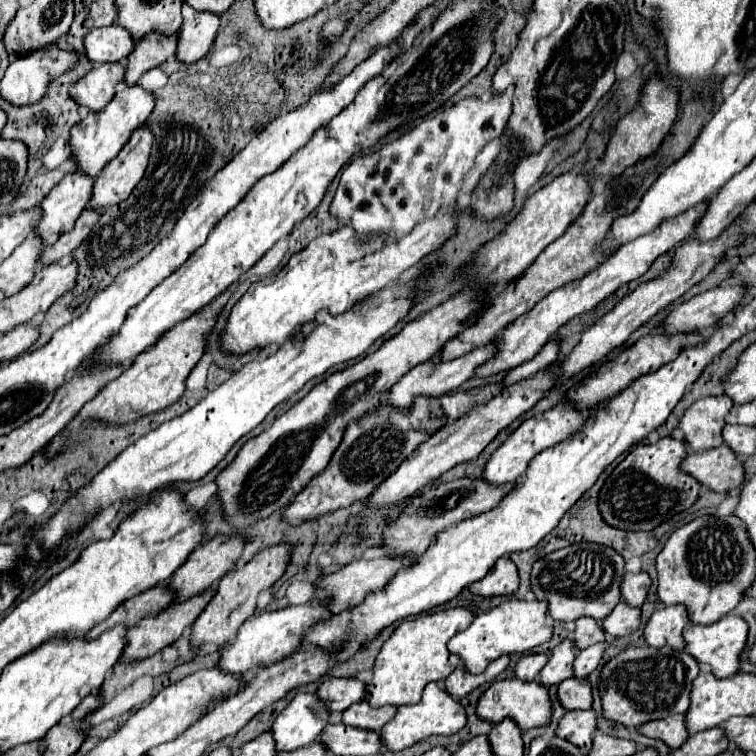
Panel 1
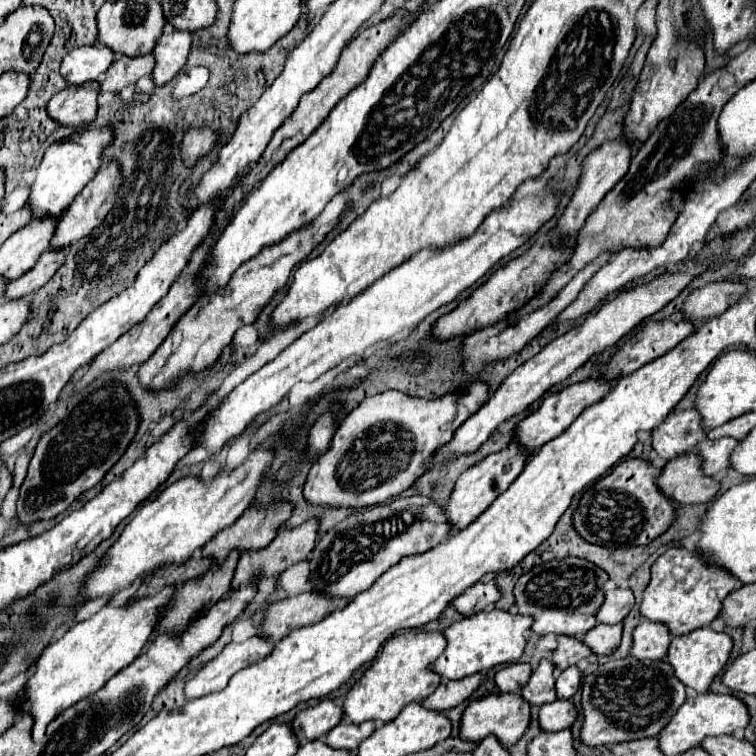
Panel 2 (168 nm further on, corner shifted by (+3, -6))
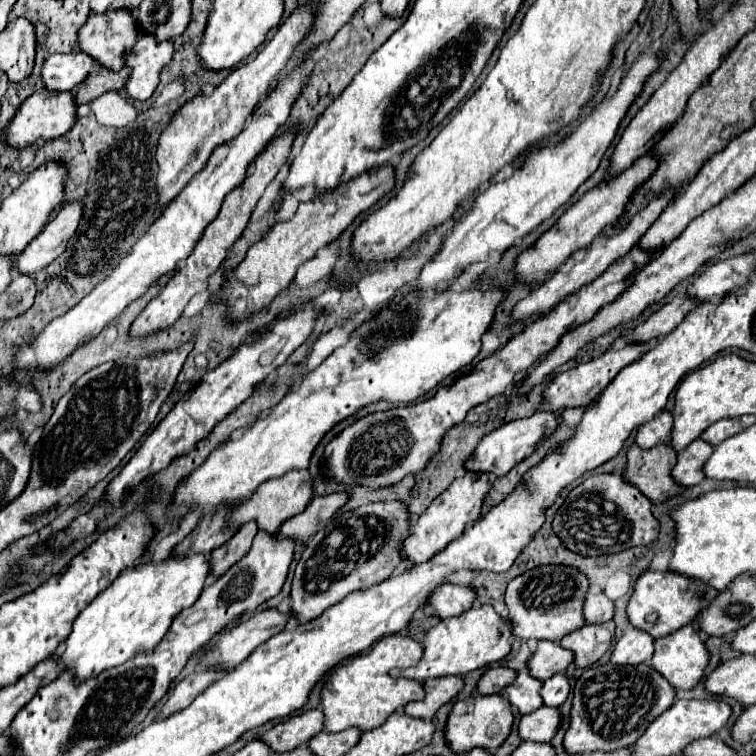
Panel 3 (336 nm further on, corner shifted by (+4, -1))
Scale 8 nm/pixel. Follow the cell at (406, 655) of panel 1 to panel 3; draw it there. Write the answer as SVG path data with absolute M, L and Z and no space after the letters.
M386 635L382 637L370 651L358 655L352 659L352 663L346 665L338 665L334 675L330 677L330 681L326 683L324 691L322 691L322 711L324 711L324 729L330 733L338 733L344 731L348 727L358 727L362 731L374 729L378 727L382 721L386 721L394 711L400 711L406 703L410 701L418 701L420 697L424 697L424 683L420 681L410 681L404 677L392 679L390 671L392 669L408 669L412 665L416 665L416 661L420 661L420 643L408 635Z

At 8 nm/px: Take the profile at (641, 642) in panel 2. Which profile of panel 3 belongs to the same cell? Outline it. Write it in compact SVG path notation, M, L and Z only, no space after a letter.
M628 627L624 635L618 639L610 663L618 663L618 665L646 663L652 659L652 645L654 639L648 637L648 633L636 627Z

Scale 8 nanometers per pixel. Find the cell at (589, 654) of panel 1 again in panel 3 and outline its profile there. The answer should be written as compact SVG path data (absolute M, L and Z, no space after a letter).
M564 673L544 681L542 691L540 691L544 705L548 705L548 707L560 707L566 701L568 693L570 693L570 679Z

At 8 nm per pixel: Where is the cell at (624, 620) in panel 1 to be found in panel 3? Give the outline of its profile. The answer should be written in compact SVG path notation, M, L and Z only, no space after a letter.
M598 623L598 625L584 625L582 629L576 629L574 633L566 635L560 645L574 651L574 663L576 667L590 667L596 663L614 641L614 623Z

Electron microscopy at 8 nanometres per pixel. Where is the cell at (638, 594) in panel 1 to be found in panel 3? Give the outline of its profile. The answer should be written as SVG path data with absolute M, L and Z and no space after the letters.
M602 591L588 593L584 603L584 617L588 623L604 623L614 617L614 601L608 599Z

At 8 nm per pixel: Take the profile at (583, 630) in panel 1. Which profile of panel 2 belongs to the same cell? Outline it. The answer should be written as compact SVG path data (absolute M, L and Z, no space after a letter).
M557 636L557 648L553 652L553 666L555 670L565 670L569 666L575 666L579 660L589 656L589 648L579 638L569 636Z

